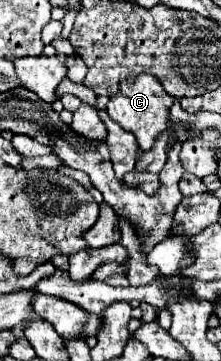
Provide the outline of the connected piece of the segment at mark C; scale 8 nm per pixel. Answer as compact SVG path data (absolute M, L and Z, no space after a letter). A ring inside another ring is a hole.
M140 74L136 78L122 80L120 90L110 96L106 110L114 122L118 122L124 130L136 136L140 150L148 150L152 148L152 140L156 140L156 136L160 136L160 132L164 132L164 128L168 126L168 114L172 104L174 104L174 98L168 96L168 92L162 88L156 76Z

